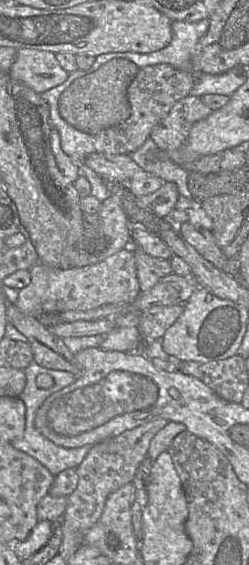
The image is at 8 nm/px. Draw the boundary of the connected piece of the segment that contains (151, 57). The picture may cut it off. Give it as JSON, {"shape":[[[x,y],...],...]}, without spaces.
{"shape":[[[176,20],[172,22],[172,39],[164,48],[147,54],[141,53],[104,53],[95,57],[87,74],[96,71],[113,58],[124,58],[132,61],[139,69],[148,65],[166,63],[182,71],[191,71],[191,59],[198,41],[205,35],[209,20],[197,22]]]}

